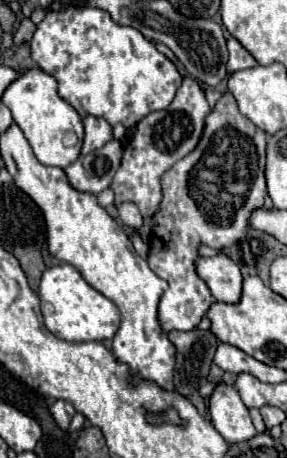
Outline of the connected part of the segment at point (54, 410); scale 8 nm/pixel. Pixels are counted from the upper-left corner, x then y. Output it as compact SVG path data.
M55 401L55 403L51 405L51 415L53 415L55 423L57 423L63 431L69 429L69 423L71 423L71 419L73 419L75 413L77 413L77 411L75 411L75 407L73 407L69 401Z

